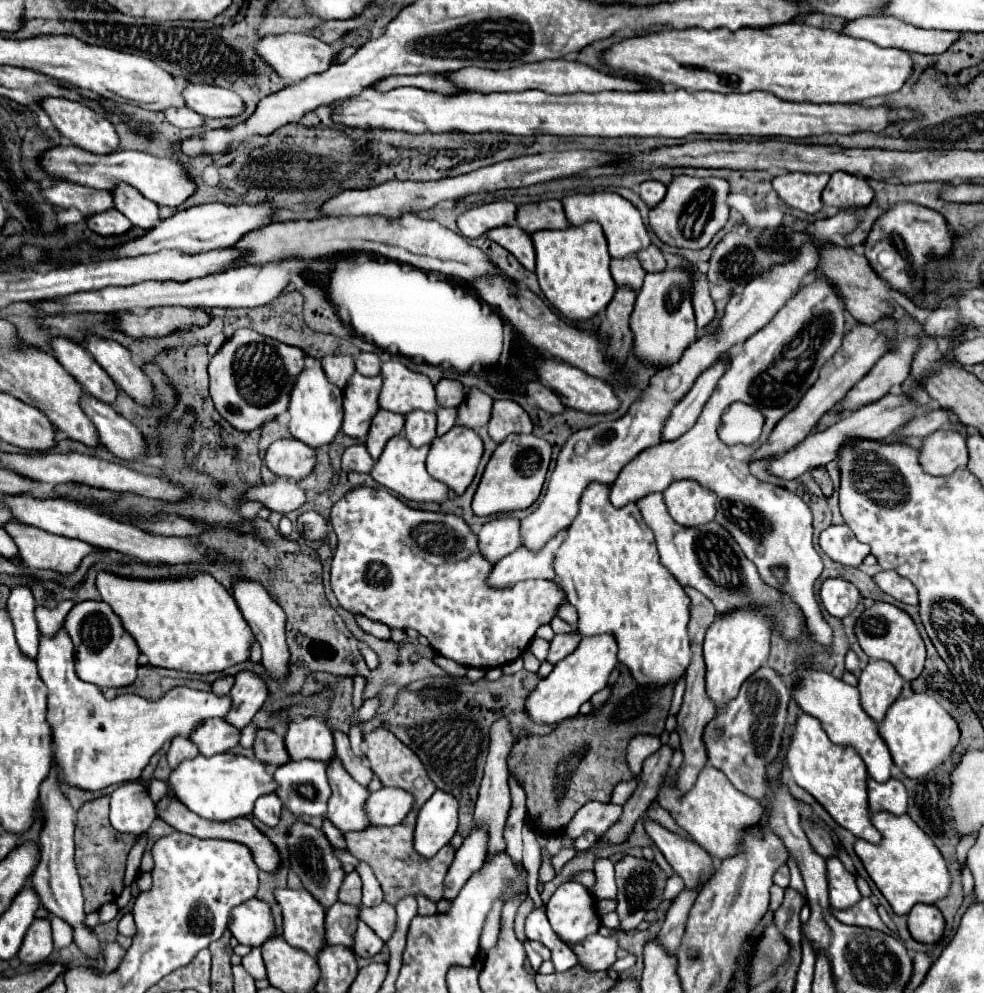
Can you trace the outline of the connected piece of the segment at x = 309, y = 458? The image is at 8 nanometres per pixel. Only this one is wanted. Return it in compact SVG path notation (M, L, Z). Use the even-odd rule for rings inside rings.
M296 438L276 440L264 456L264 464L270 468L272 474L302 480L308 476L316 462L316 450L308 448Z

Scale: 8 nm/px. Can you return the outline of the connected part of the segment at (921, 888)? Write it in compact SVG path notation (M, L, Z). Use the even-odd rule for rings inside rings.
M880 812L872 816L872 824L882 832L880 846L874 846L866 840L856 840L854 852L862 864L866 864L866 872L896 914L908 914L918 902L936 904L948 896L952 876L948 872L946 860L908 814L892 816L890 812Z

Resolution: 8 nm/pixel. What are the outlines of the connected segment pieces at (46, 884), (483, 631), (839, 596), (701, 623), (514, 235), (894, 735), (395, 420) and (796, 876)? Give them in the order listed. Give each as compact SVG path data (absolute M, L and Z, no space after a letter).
M56 762L52 764L52 770L48 778L40 786L40 806L44 812L44 826L40 832L40 846L42 846L42 856L40 864L32 874L32 886L36 888L42 904L58 918L68 922L72 926L72 938L74 944L82 954L88 958L96 960L102 954L102 946L98 936L90 926L86 926L86 912L84 912L84 898L78 882L78 872L74 864L74 826L76 826L76 810L70 806L70 800L62 794L60 790L60 780L58 780L58 766Z
M356 486L344 494L330 510L330 524L338 536L338 548L332 558L330 584L342 608L380 620L390 628L412 628L424 638L436 654L462 666L504 666L522 656L540 624L554 618L556 606L564 600L554 582L530 580L514 588L494 590L484 584L492 564L476 552L476 534L454 514L424 512L408 508L388 490Z
M844 578L824 580L822 590L820 590L820 598L822 598L824 608L832 616L838 616L838 618L844 618L844 616L852 614L862 600L858 588Z
M686 588L686 594L690 596L692 600L692 606L690 606L690 628L694 630L700 630L704 632L708 628L708 624L712 622L712 618L716 618L716 608L710 604L710 600L696 592L694 588Z
M510 224L510 226L504 226L504 228L494 228L492 232L488 232L488 238L498 242L500 246L504 246L510 254L514 254L516 260L524 268L528 268L528 270L536 268L534 242L532 242L530 234L524 232L522 228L518 228L516 224Z
M928 694L898 698L888 708L888 714L878 728L880 728L880 736L890 748L894 764L908 778L922 778L930 774L934 768L938 768L942 762L946 762L948 756L954 752L960 736L958 724L952 720L952 716L948 716L948 712Z
M378 410L378 414L372 420L368 438L366 438L366 448L372 456L372 460L378 460L382 454L386 442L394 436L398 436L404 430L404 416L394 414L390 410Z
M790 858L788 860L788 868L790 868L790 888L796 888L798 892L804 894L804 882L798 864Z

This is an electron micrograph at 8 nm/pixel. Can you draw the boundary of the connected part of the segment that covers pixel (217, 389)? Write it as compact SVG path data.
M238 330L212 356L208 366L210 396L216 410L236 430L244 432L276 420L288 410L290 392L298 374L304 370L304 360L306 354L296 346L266 338L254 330Z

